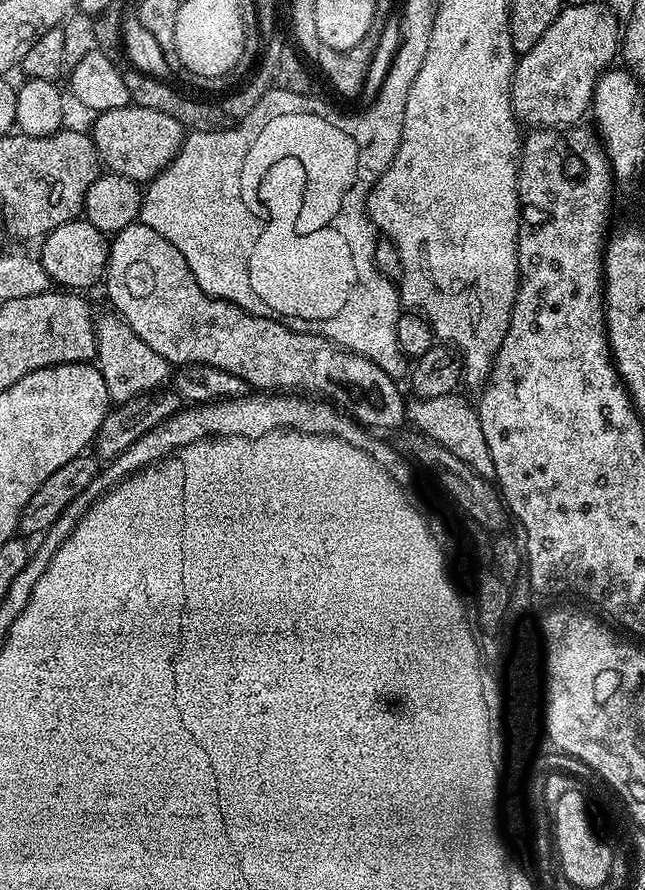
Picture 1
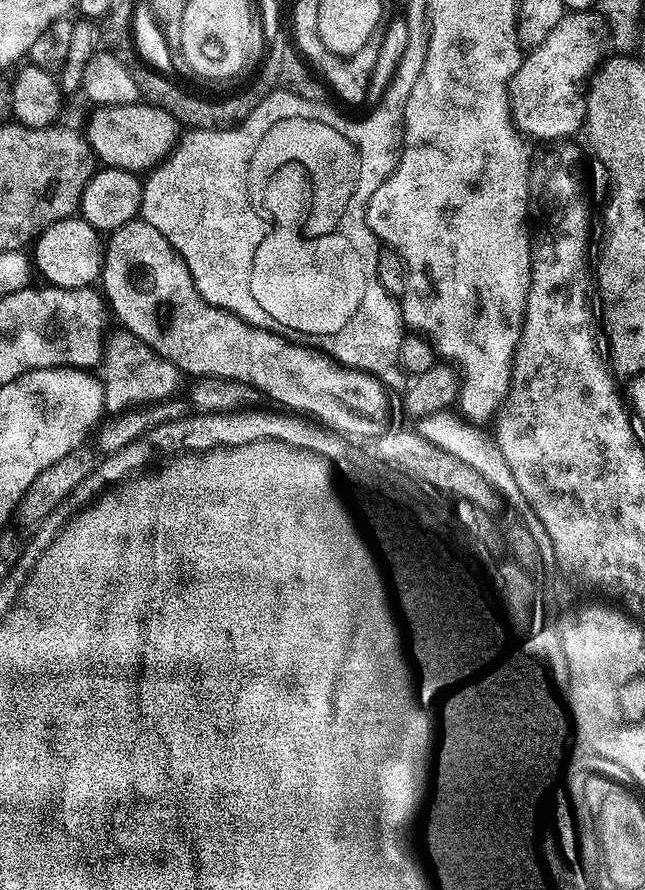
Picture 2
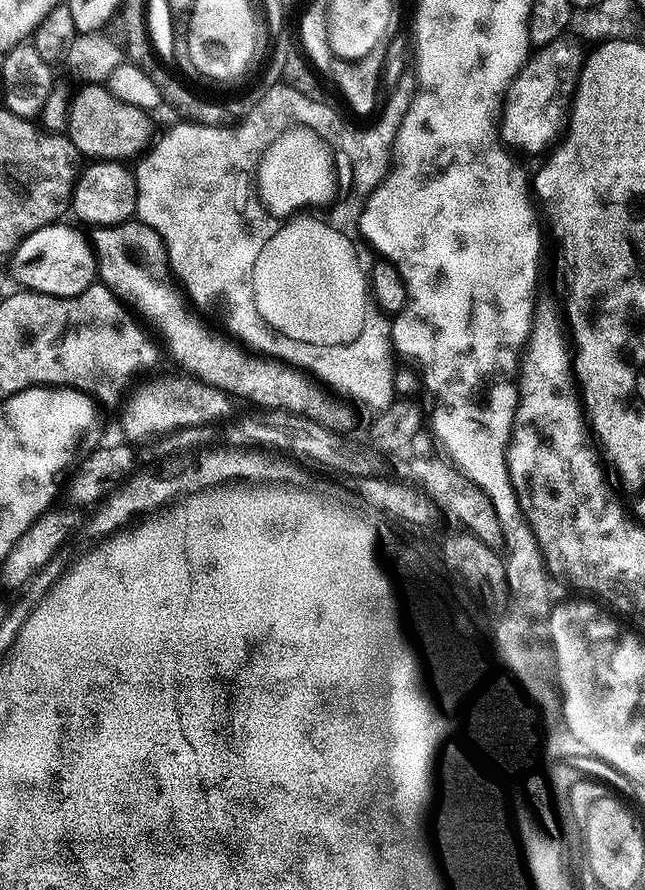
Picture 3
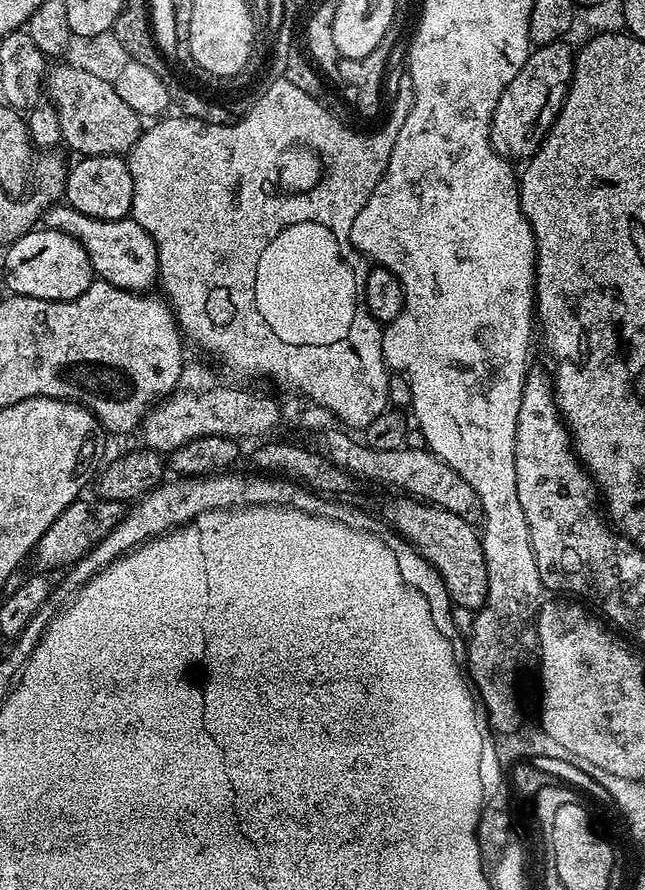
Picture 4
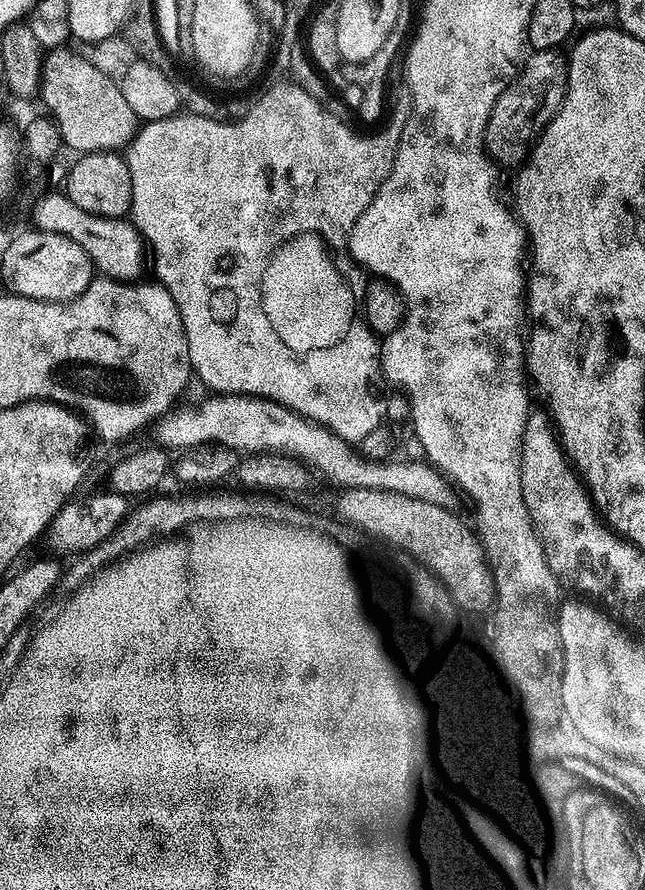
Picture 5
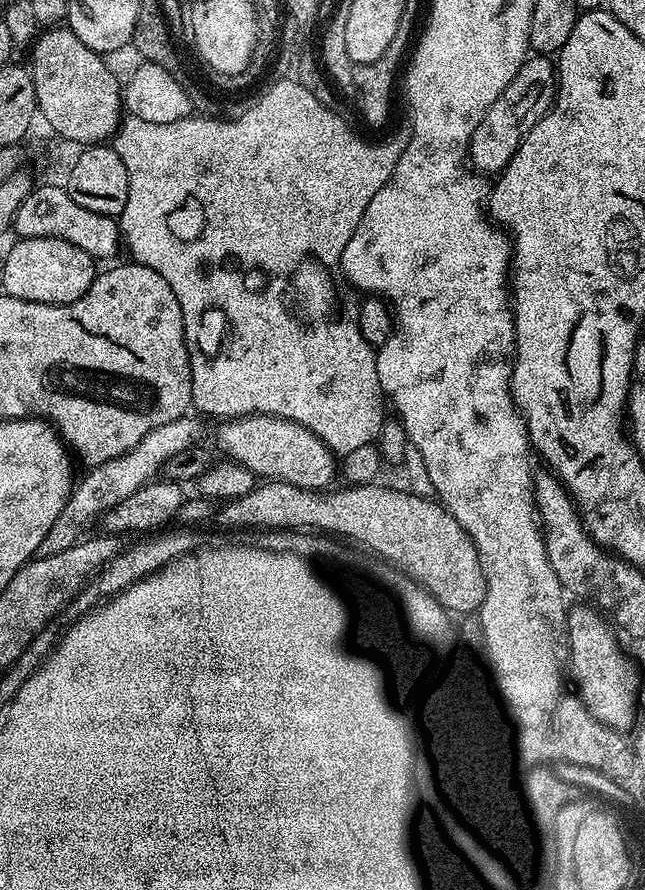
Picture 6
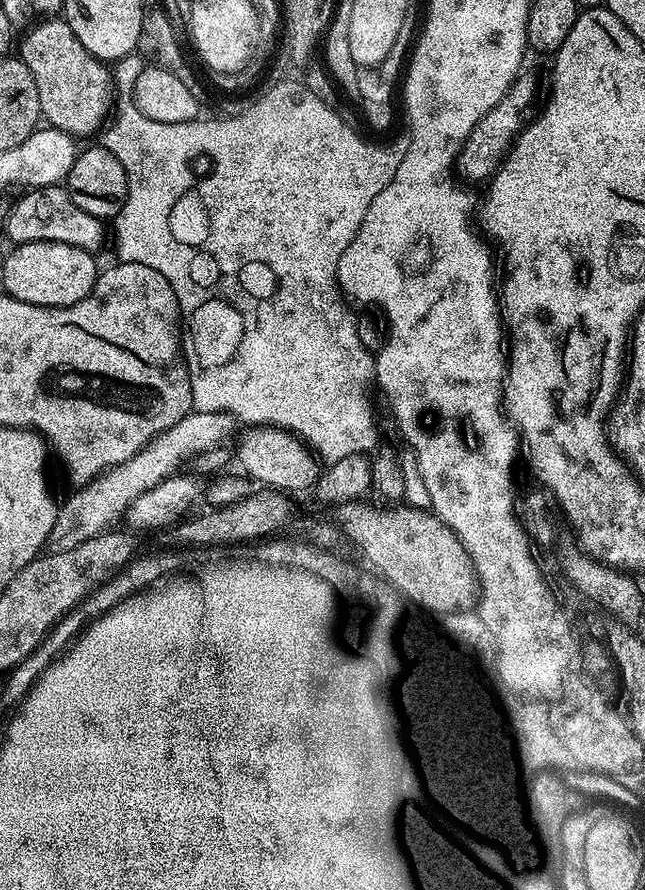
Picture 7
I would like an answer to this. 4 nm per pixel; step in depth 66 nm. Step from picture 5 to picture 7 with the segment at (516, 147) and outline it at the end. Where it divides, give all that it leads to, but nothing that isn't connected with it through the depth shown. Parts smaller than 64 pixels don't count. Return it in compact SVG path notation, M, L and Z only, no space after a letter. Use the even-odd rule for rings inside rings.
M527 74L517 76L511 88L509 88L508 93L498 101L495 108L490 109L489 112L477 122L474 126L474 130L470 130L470 134L466 138L462 150L456 155L454 172L461 181L487 181L492 173L500 167L500 162L504 159L513 140L520 134L522 127L533 115L532 99L534 99L535 96L535 78L527 76Z

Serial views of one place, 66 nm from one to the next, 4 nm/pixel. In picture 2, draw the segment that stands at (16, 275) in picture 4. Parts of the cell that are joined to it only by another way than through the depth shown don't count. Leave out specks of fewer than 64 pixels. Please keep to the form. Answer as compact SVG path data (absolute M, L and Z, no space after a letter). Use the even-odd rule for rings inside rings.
M75 215L69 220L54 222L54 226L41 232L34 241L30 259L35 271L39 274L41 272L51 287L87 288L101 279L104 270L104 249L105 245L98 229Z

